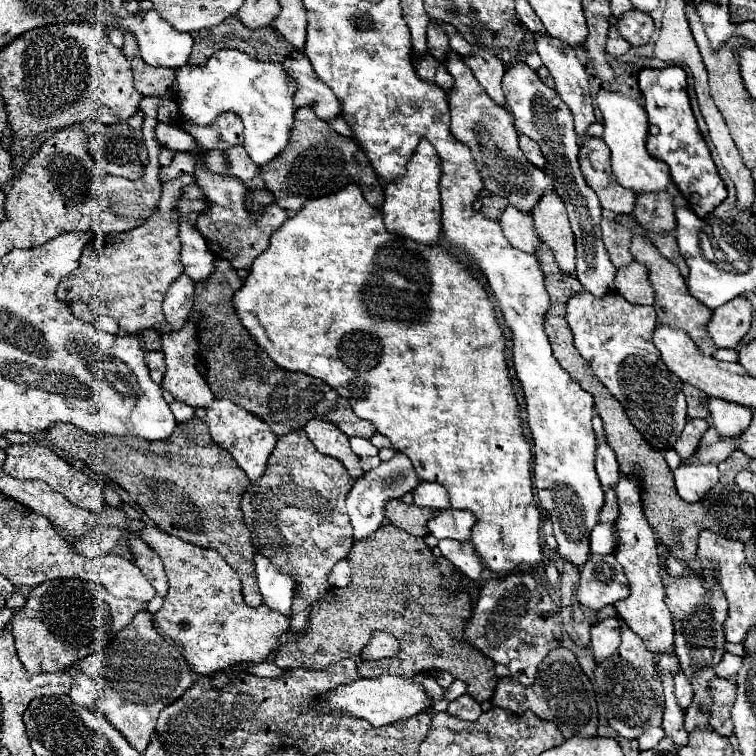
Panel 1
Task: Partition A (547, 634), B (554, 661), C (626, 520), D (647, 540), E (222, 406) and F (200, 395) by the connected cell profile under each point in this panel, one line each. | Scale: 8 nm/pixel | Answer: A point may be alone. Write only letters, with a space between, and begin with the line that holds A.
A
B
C D
E
F

